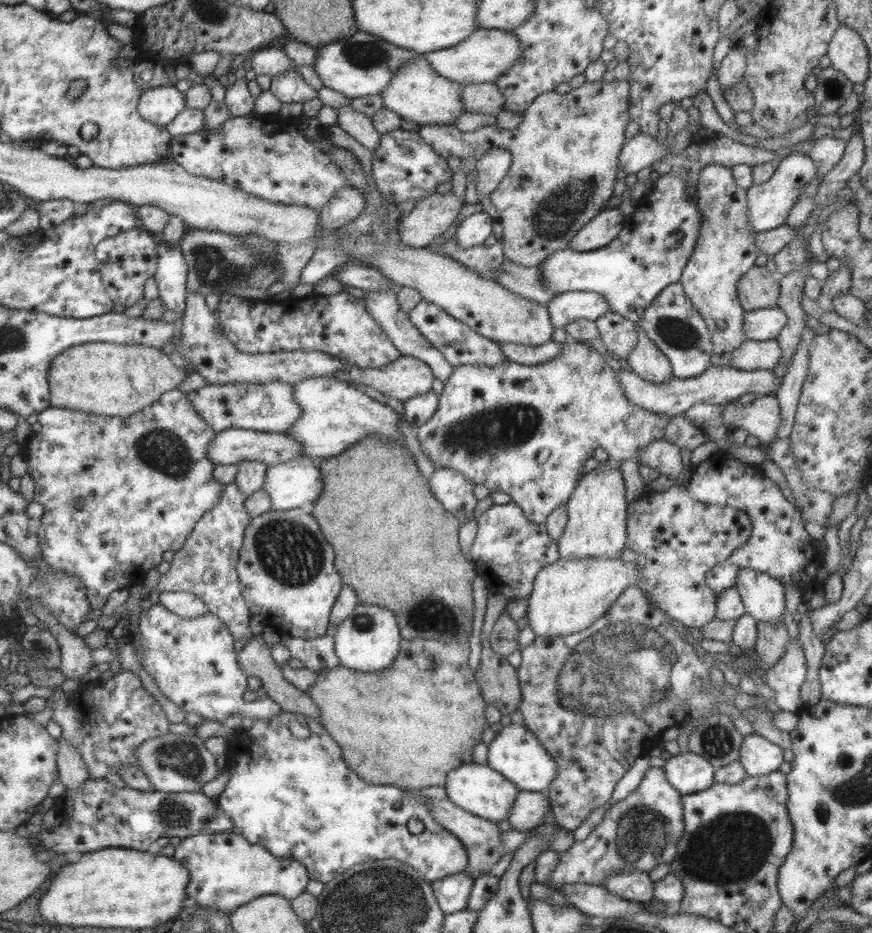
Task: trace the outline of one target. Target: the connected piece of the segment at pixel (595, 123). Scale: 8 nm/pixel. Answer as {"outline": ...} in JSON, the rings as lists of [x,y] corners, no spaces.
{"outline":[[[625,79],[616,80],[612,82],[603,82],[599,80],[596,82],[585,82],[582,86],[578,88],[571,88],[567,94],[559,95],[554,91],[545,92],[539,94],[533,98],[529,103],[529,106],[522,112],[521,122],[512,129],[497,129],[495,124],[489,126],[482,126],[473,132],[461,132],[455,125],[421,125],[418,128],[419,136],[421,140],[427,144],[437,154],[443,159],[467,159],[473,158],[475,160],[479,159],[485,152],[486,146],[505,148],[509,151],[511,155],[511,164],[509,165],[508,171],[505,176],[499,181],[499,184],[490,192],[490,201],[492,205],[496,208],[495,219],[502,226],[502,255],[507,260],[514,262],[515,264],[520,264],[525,267],[538,266],[538,264],[545,258],[548,257],[549,253],[556,250],[561,250],[568,247],[568,242],[570,238],[579,230],[584,224],[587,224],[599,211],[601,208],[607,206],[607,200],[611,198],[611,191],[613,184],[615,182],[615,173],[619,170],[619,165],[617,165],[619,152],[626,140],[623,137],[623,130],[630,118],[628,115],[628,95],[629,95],[629,81]]]}

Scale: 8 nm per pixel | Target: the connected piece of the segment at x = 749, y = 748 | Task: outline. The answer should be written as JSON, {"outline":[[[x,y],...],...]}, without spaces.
{"outline":[[[751,733],[742,738],[738,762],[743,766],[746,776],[769,774],[778,771],[778,767],[784,762],[781,750],[780,746],[761,735]]]}

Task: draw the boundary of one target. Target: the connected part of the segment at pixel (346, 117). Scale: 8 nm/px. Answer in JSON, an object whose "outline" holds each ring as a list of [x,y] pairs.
{"outline":[[[345,105],[336,112],[336,123],[365,150],[373,152],[379,144],[379,133],[374,129],[371,119],[363,113],[353,110],[351,105]]]}

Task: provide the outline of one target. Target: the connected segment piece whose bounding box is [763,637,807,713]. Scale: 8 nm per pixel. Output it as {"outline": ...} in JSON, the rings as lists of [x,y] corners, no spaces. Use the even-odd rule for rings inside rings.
{"outline":[[[799,638],[788,640],[785,652],[763,675],[763,681],[774,692],[780,710],[795,713],[803,704],[799,687],[806,675],[805,655]]]}

